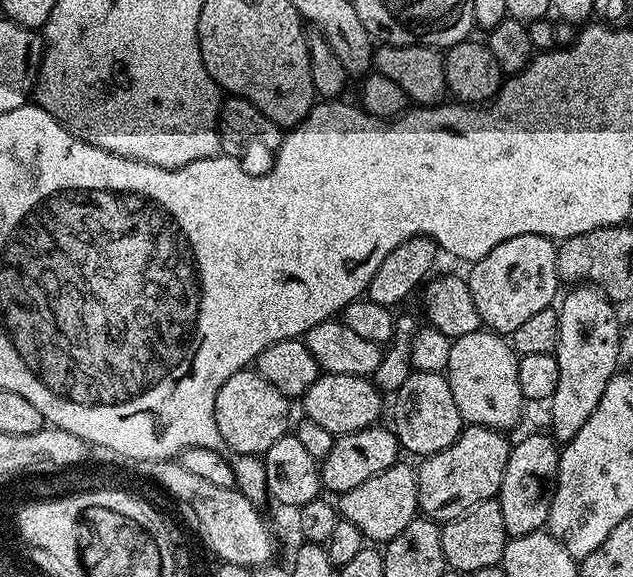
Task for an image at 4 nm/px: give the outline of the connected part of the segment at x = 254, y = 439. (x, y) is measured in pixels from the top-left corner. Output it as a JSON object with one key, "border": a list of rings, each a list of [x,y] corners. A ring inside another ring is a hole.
{"border":[[[246,369],[235,373],[219,389],[215,397],[215,425],[219,425],[219,433],[230,452],[261,457],[290,430],[289,407],[290,400],[275,385],[267,385],[256,369]]]}

